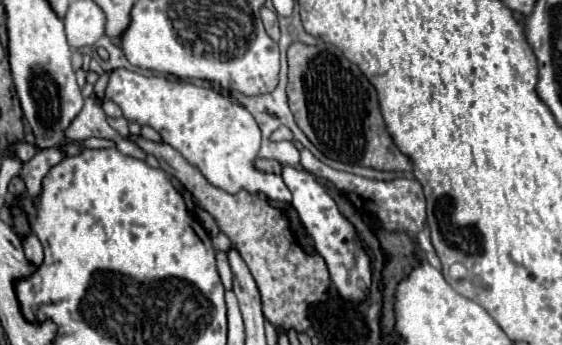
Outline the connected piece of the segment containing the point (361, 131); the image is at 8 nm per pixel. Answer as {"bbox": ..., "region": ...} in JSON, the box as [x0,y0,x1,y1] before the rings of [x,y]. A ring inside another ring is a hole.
{"bbox":[287,43,413,171],"region":[[[293,43],[287,51],[289,59],[289,83],[287,83],[287,97],[289,107],[295,115],[295,123],[299,129],[307,135],[307,139],[329,159],[337,159],[343,163],[355,163],[365,165],[381,171],[411,171],[413,161],[399,151],[399,147],[393,143],[387,125],[381,115],[379,97],[375,87],[369,83],[369,79],[359,71],[355,63],[343,57],[343,53],[329,43],[317,43],[317,45],[305,45],[305,43]]]}

